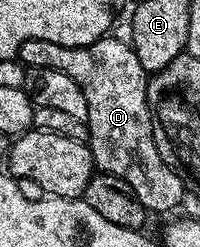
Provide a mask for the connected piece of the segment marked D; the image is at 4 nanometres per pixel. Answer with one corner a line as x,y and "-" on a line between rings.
107,34
101,40
92,42
88,46
80,46
79,48
69,48
68,46
60,46
56,42
44,42
43,40
29,40
20,46
17,59
21,61
27,69
32,68
55,68
64,74
68,74
68,78
72,78
72,82
76,82
76,86
80,86
80,90
84,90
84,98
88,102
88,114
85,118
85,123
88,125
88,143
90,146
90,153
94,159
94,167
99,173
107,176
115,176
124,182
128,182
128,186
136,194
136,198
146,208
147,213
154,214
154,212
170,212
173,208
177,209
181,205
184,195
184,185
180,177
172,170
172,166
168,166
164,162
164,158
160,158
160,150
156,150
156,142
154,141
154,119
150,117
151,108
148,106
148,98
146,97
148,91
148,74
144,70
144,66
140,66
140,58
136,58
133,47
125,39
113,40
113,35

